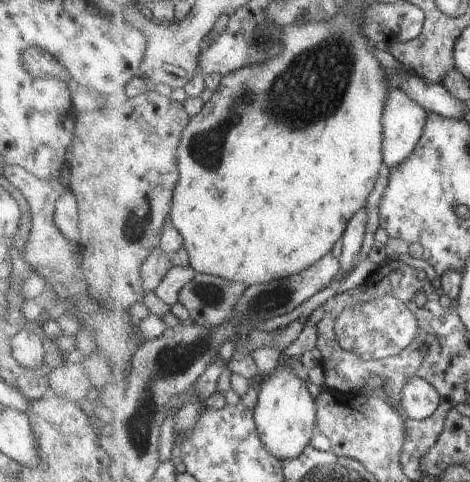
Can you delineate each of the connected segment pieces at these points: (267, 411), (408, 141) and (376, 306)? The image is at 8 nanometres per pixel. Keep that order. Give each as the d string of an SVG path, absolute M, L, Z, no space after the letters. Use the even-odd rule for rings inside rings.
M280 366L261 384L258 404L254 411L263 443L283 462L302 456L311 446L314 434L318 433L319 406L316 398L294 369Z
M390 91L385 106L385 162L393 169L416 150L430 112L402 91Z
M392 294L346 308L340 314L336 330L340 344L346 350L363 359L377 361L406 350L419 336L421 326L411 306Z

